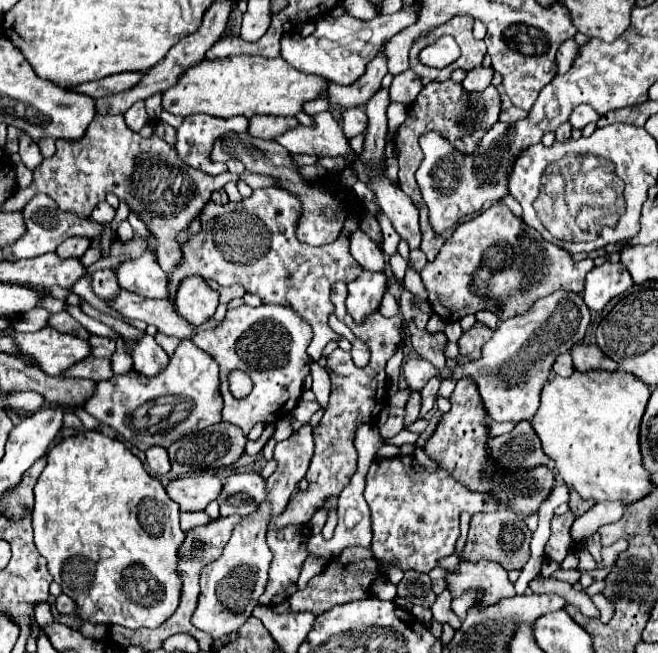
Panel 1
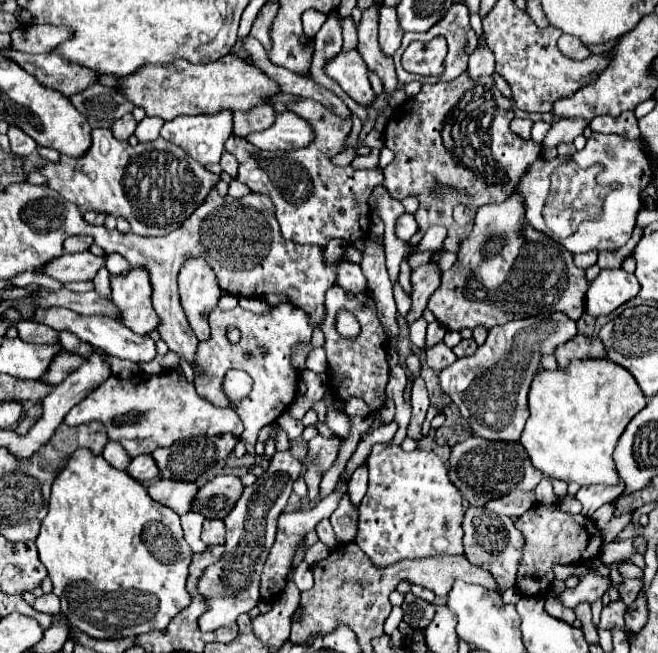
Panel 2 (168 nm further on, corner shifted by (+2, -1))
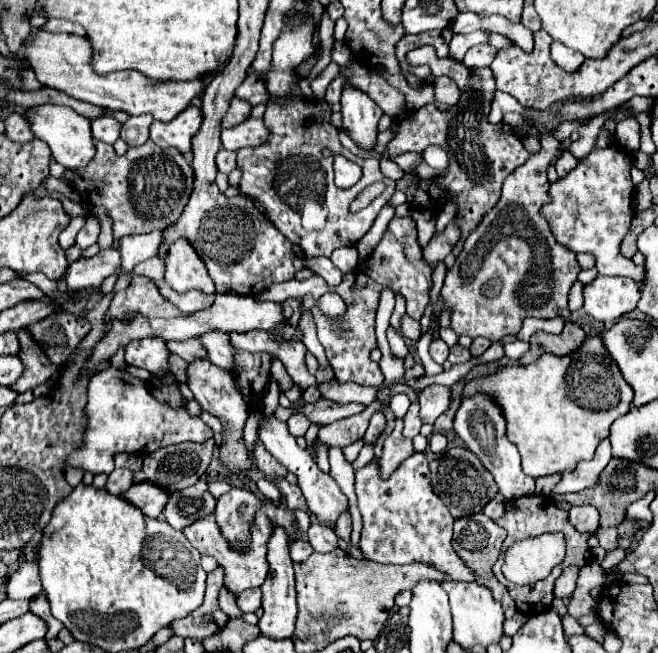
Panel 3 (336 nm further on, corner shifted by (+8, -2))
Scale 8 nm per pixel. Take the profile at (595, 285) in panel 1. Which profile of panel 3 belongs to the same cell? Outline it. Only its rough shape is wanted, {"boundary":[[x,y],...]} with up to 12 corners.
{"boundary":[[598,275],[584,287],[584,311],[610,323],[632,311],[640,287]]}

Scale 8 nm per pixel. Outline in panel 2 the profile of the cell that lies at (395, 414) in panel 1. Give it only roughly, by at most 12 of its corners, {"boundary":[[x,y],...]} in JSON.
{"boundary":[[366,464],[352,474],[348,496],[354,508],[366,494]]}

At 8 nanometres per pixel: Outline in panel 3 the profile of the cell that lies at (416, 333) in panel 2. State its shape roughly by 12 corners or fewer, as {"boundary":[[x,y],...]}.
{"boundary":[[394,217],[368,271],[406,297],[420,319],[430,301],[432,269],[422,259],[416,225]]}

